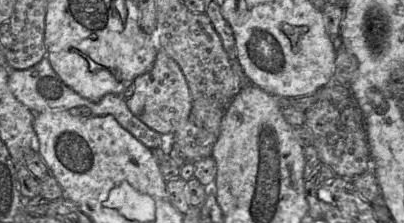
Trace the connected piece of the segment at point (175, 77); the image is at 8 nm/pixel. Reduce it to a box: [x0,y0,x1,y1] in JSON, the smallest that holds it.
[126,49,192,134]

